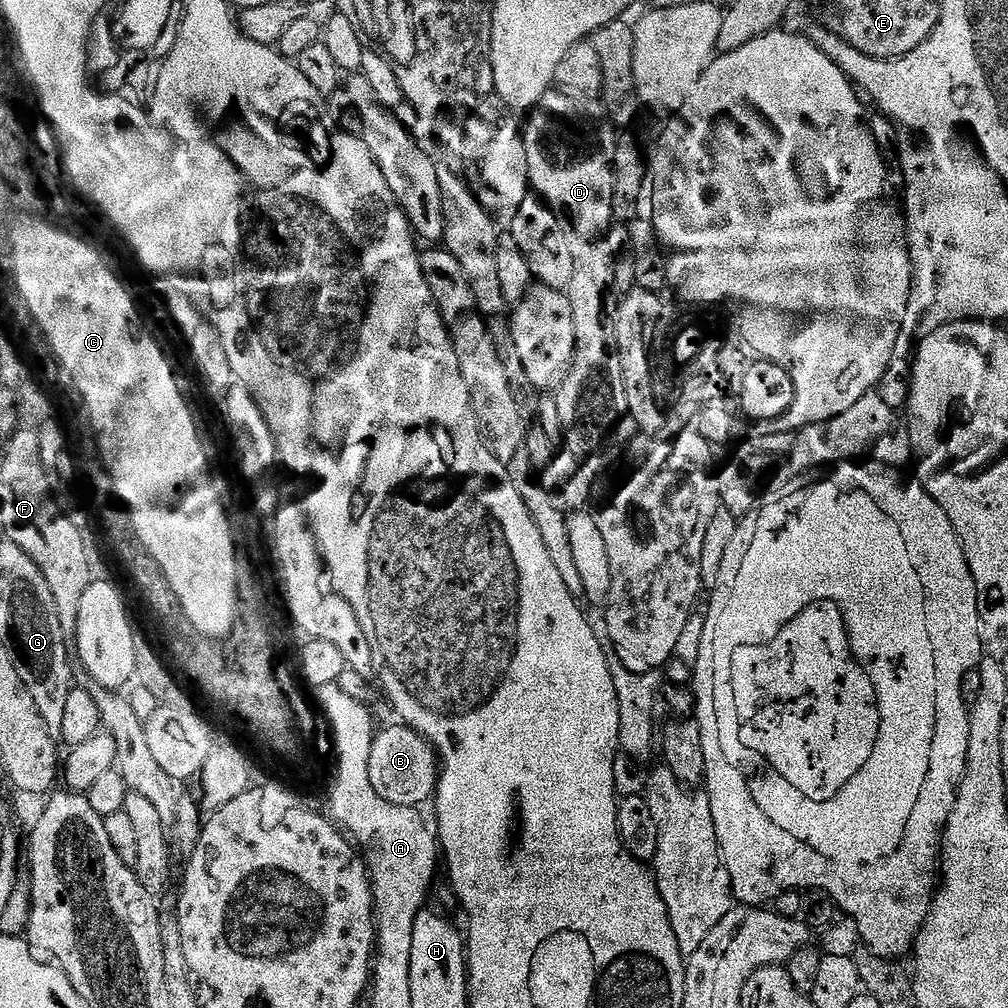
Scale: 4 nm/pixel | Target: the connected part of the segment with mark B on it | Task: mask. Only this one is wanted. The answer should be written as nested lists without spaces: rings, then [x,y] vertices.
[[[396,722],[393,728],[384,728],[375,733],[370,746],[368,762],[370,786],[386,802],[394,806],[424,806],[436,795],[436,782],[440,778],[440,766],[435,748],[419,736],[413,728]]]

